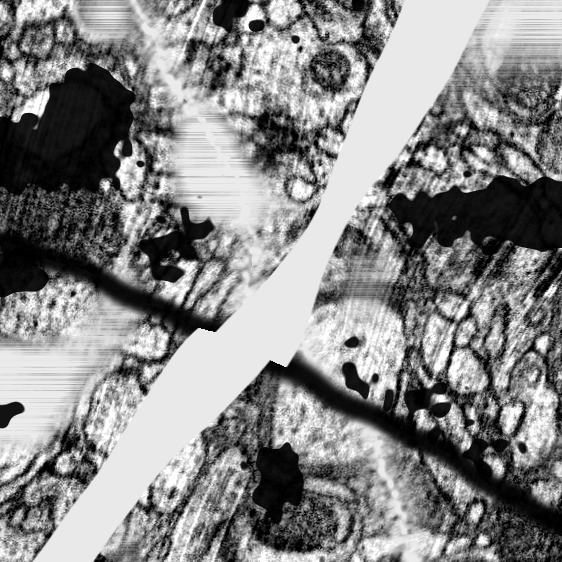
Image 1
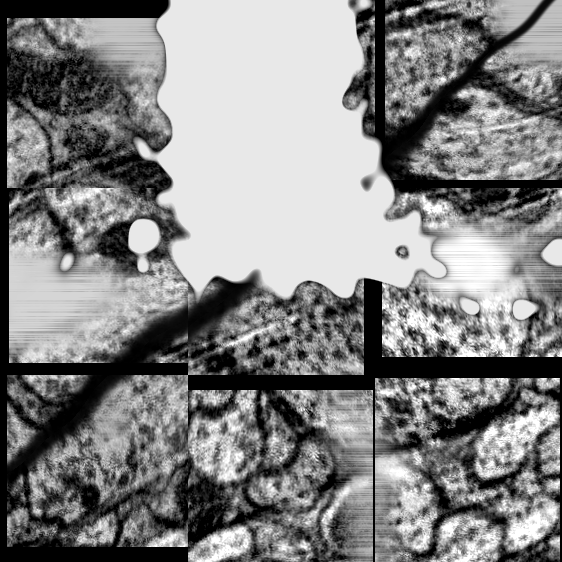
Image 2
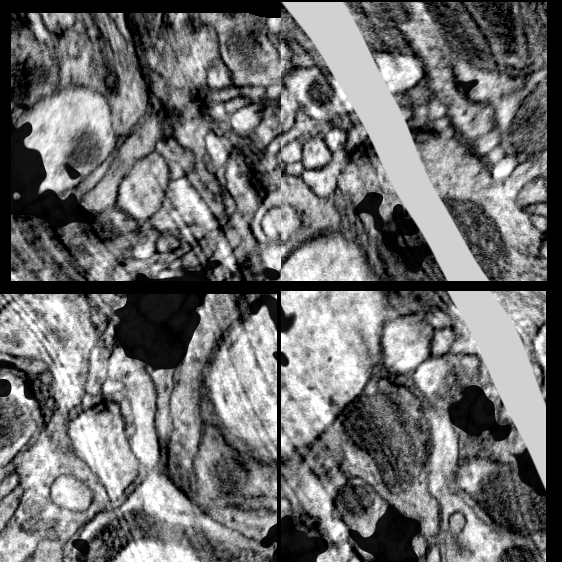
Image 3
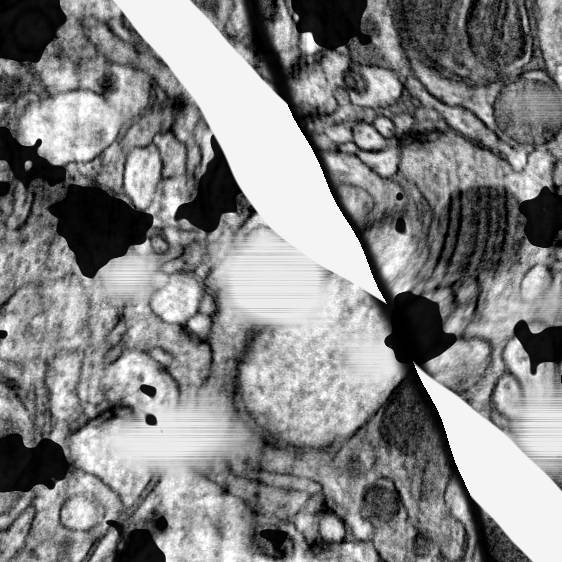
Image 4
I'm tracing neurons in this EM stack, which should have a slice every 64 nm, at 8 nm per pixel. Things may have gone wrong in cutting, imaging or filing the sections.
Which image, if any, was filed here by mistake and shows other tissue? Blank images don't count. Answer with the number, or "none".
2

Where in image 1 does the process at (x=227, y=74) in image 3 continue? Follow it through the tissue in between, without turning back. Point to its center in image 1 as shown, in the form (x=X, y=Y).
(x=175, y=3)

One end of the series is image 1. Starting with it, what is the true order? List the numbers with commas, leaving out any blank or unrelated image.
1, 4, 3

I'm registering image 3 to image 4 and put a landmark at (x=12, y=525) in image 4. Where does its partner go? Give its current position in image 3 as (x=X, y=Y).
(x=2, y=500)

